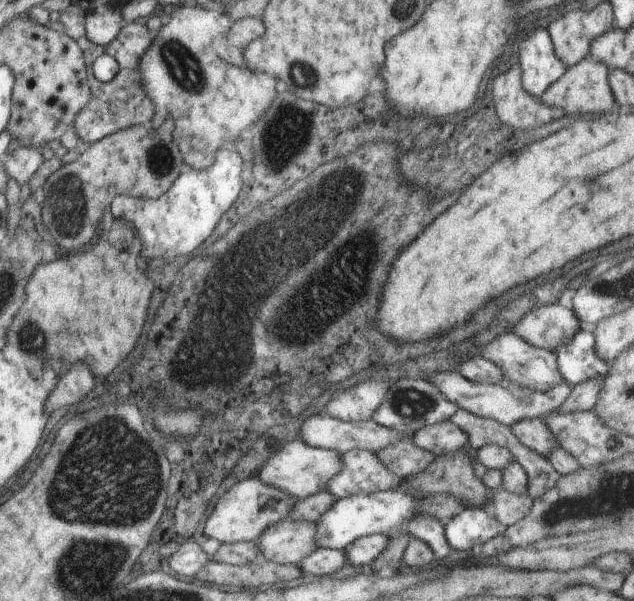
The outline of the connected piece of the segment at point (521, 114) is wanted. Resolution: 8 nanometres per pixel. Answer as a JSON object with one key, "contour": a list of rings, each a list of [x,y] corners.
{"contour":[[[516,62],[516,66],[512,64],[508,72],[494,78],[492,100],[501,122],[521,131],[541,129],[544,124],[565,115],[564,108],[549,108],[522,88],[519,62]]]}

